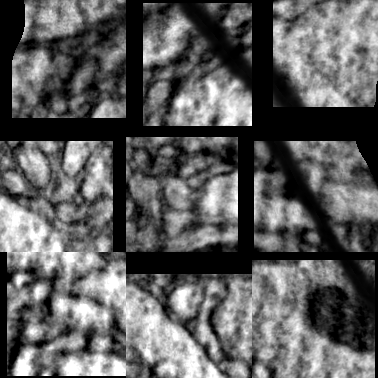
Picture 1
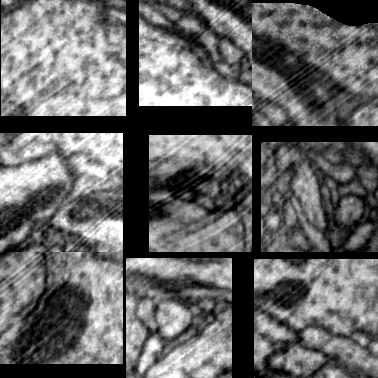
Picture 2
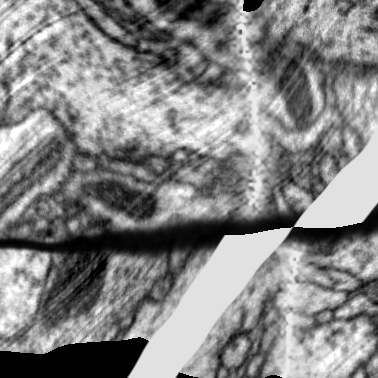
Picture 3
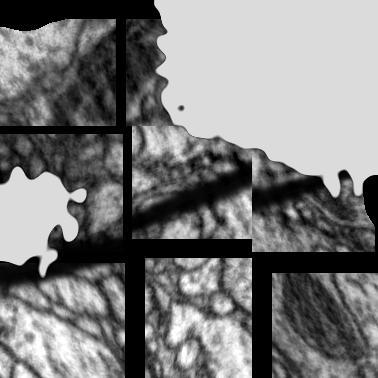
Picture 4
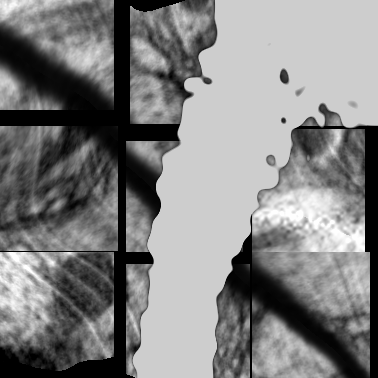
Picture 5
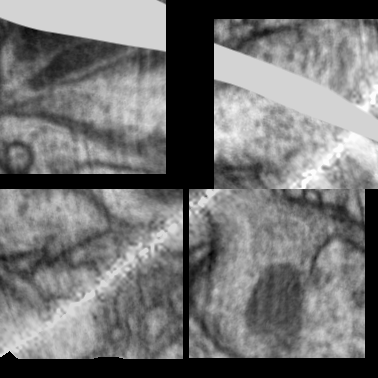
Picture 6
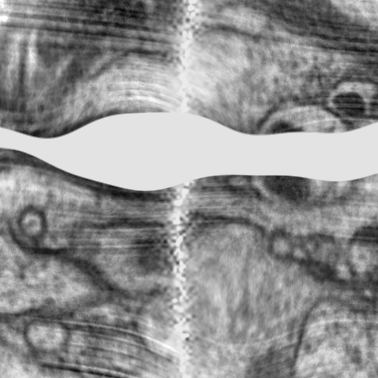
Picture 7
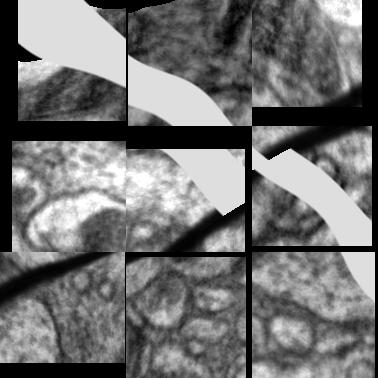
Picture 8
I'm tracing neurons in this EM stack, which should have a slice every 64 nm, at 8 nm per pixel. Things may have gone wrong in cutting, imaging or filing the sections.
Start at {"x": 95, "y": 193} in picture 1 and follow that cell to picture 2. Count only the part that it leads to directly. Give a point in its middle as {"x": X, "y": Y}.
{"x": 289, "y": 217}

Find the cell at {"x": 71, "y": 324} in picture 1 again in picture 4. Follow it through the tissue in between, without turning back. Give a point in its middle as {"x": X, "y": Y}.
{"x": 76, "y": 295}

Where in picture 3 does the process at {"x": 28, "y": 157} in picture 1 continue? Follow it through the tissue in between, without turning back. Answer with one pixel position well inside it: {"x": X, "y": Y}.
{"x": 328, "y": 170}

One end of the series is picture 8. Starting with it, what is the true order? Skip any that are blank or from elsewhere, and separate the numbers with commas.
8, 7, 6, 5, 4, 3, 2, 1

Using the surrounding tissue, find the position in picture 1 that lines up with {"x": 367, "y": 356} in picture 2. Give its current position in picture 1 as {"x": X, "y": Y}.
{"x": 12, "y": 299}

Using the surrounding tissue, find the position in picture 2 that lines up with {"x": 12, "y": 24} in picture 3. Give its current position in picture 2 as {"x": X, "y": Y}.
{"x": 59, "y": 40}

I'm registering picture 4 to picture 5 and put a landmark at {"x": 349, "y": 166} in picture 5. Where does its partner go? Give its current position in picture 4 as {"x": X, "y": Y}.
{"x": 40, "y": 150}

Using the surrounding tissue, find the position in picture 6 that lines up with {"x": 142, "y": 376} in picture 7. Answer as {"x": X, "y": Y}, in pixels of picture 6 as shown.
{"x": 154, "y": 278}

